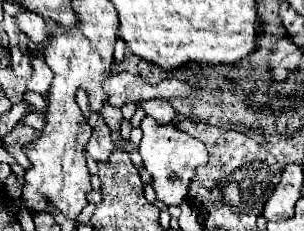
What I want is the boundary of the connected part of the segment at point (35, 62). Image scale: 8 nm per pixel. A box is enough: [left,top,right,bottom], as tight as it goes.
[28,44,52,96]

